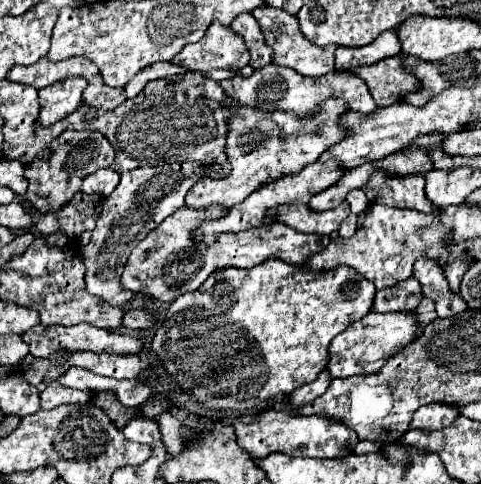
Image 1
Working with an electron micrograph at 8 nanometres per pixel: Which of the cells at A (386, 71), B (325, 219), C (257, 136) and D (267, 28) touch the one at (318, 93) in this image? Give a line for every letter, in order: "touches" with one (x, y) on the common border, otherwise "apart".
A: touches (366, 86)
B: apart
C: touches (289, 112)
D: touches (298, 72)

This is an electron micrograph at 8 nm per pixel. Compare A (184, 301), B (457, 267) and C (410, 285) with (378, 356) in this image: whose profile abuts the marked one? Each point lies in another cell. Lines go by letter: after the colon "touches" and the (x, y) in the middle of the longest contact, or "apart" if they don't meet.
A: touches (341, 332)
B: apart
C: touches (393, 311)

